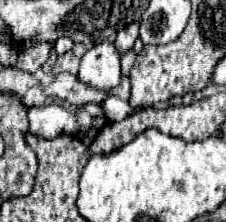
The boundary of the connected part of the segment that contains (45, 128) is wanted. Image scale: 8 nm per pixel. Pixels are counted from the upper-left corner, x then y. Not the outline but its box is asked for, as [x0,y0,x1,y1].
[28,103,80,139]

